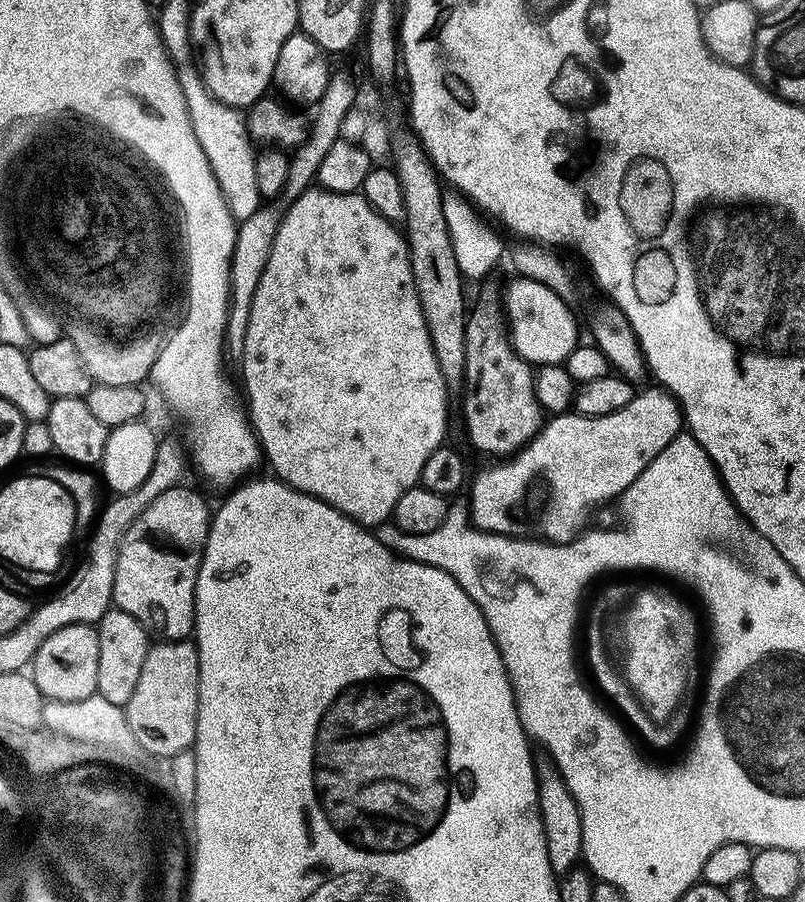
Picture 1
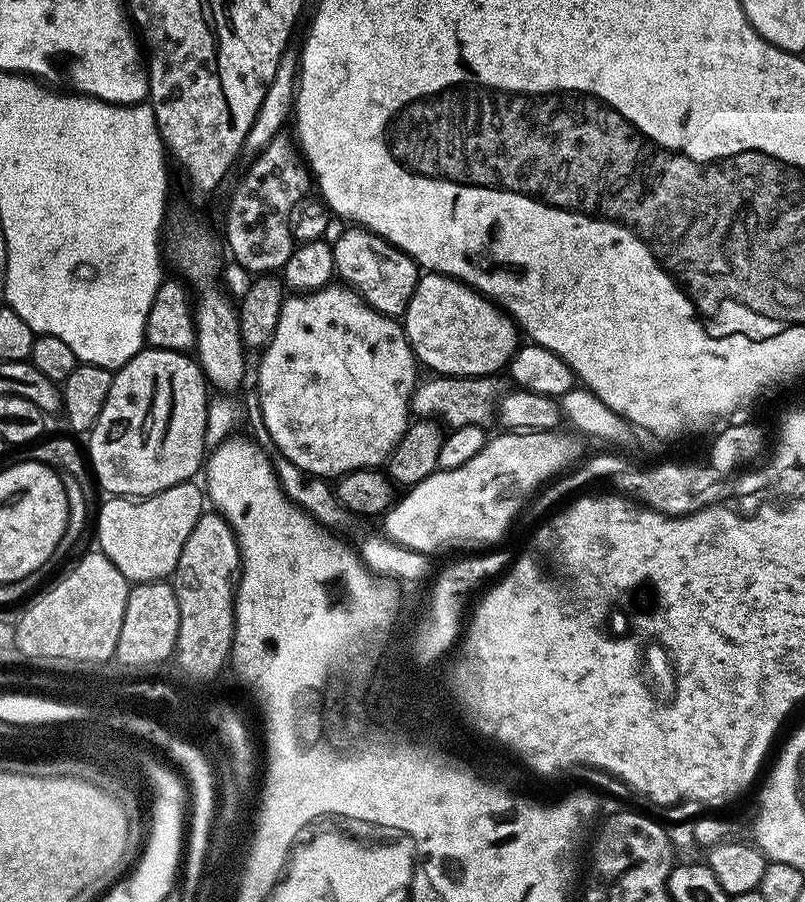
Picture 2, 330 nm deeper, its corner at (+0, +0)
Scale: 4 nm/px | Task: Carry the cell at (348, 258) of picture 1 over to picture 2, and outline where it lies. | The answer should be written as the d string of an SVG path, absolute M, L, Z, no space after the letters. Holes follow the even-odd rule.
M325 286L315 290L304 290L299 294L292 294L285 299L278 314L276 329L272 332L267 348L263 349L260 360L260 372L255 373L256 390L260 395L262 418L265 420L266 430L273 439L275 451L289 459L295 466L309 472L310 475L323 478L339 478L348 472L357 472L363 468L379 469L396 449L396 444L402 438L410 423L410 405L412 391L418 383L416 368L418 361L412 352L408 335L404 332L404 325L399 319L382 314L374 310L360 296L360 293L347 287L332 288Z

